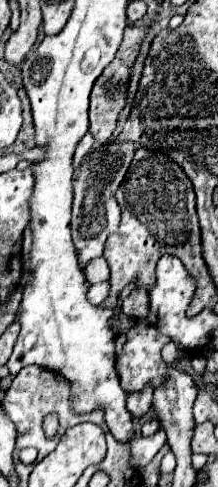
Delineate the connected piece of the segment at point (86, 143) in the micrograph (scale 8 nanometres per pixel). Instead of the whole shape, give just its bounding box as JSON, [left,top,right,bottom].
[72,131,94,166]

